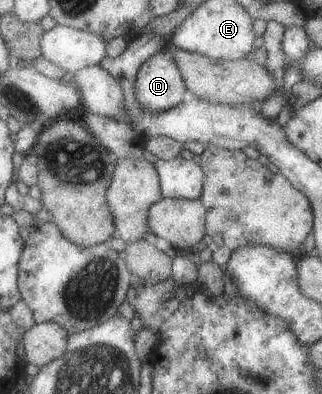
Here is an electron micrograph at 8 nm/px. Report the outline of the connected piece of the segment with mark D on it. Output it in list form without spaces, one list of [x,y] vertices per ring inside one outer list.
[[[171,47],[158,51],[142,65],[135,91],[139,102],[153,113],[175,109],[191,96]]]

